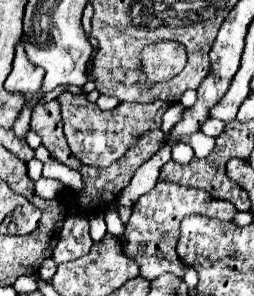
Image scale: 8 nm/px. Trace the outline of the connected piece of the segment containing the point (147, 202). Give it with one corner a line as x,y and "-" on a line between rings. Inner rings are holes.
157,180
155,188
143,194
135,204
133,204
133,214
129,222
125,224
125,246
123,252
125,256
133,258
141,266
141,276
147,280
155,280
157,276
171,272
177,278
183,278
185,268
177,258
175,252
175,242
179,236
179,224
185,216
189,214
207,214
207,216
217,216
219,220
231,222
233,216
237,214
237,208
227,202
227,200
217,200
209,196
203,190
179,186
175,182
165,182

